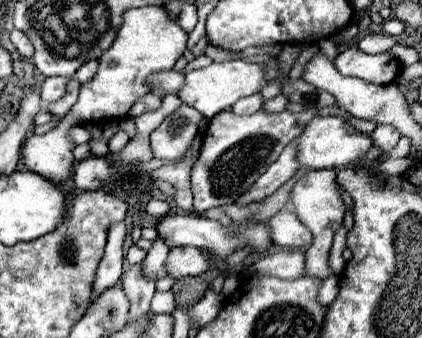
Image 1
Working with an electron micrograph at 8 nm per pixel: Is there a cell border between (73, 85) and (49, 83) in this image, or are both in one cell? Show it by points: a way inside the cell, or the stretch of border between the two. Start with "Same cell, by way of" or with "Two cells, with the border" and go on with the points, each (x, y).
Two cells, with the border (45, 107), (47, 105), (50, 105), (51, 103), (57, 102), (60, 98), (62, 98), (62, 96), (64, 96), (67, 90), (68, 82), (72, 78)

